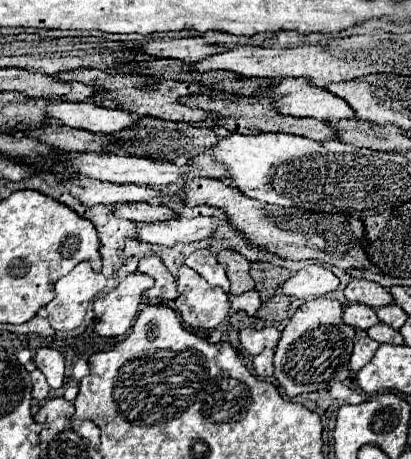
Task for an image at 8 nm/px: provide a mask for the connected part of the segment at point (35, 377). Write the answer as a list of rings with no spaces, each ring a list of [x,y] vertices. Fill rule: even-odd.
[[[34,371],[32,373],[32,397],[36,399],[36,401],[44,401],[46,397],[48,397],[48,393],[50,393],[50,387],[48,387],[48,383],[46,383],[46,377],[42,375],[42,371]]]

